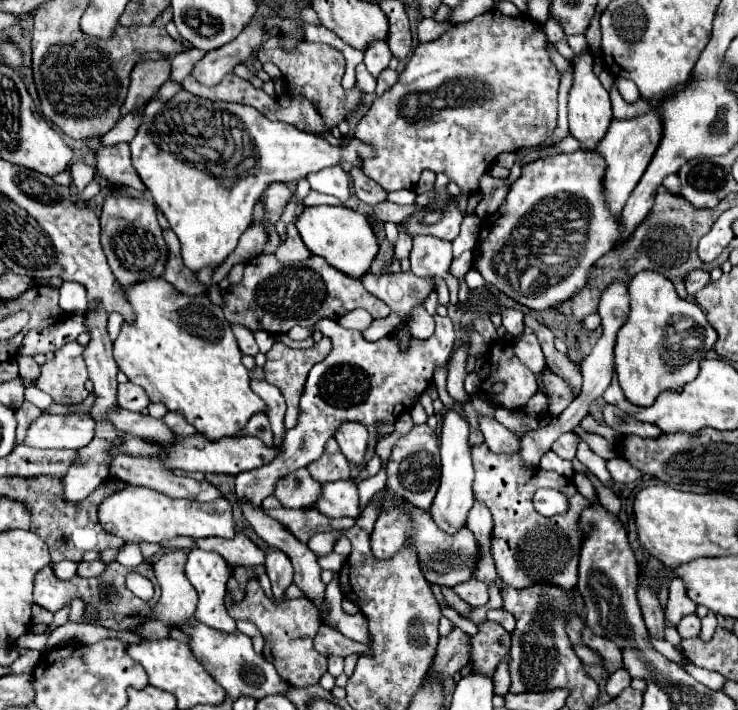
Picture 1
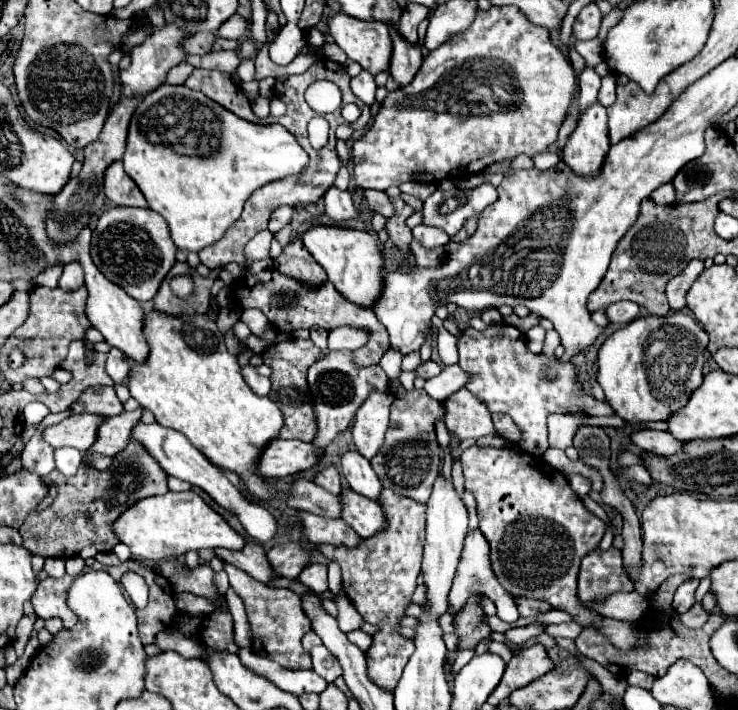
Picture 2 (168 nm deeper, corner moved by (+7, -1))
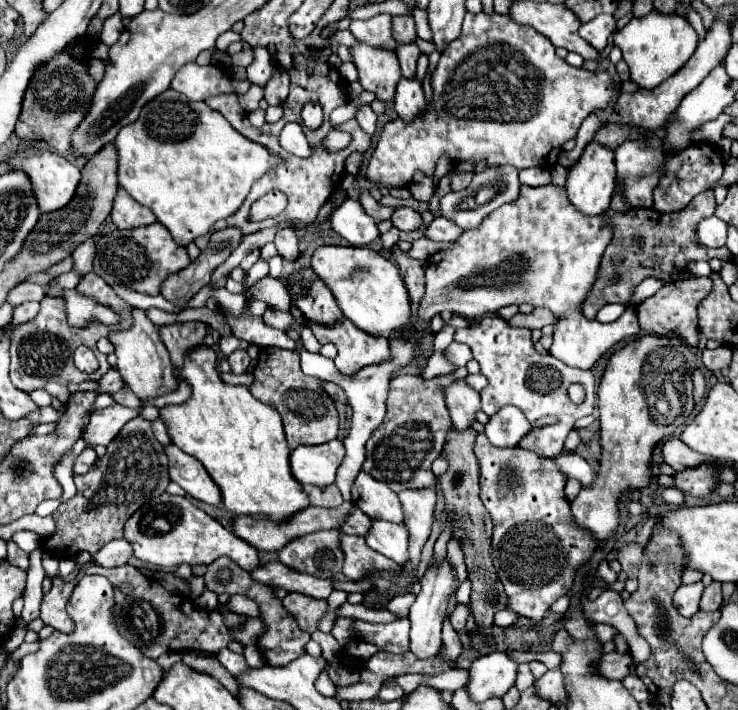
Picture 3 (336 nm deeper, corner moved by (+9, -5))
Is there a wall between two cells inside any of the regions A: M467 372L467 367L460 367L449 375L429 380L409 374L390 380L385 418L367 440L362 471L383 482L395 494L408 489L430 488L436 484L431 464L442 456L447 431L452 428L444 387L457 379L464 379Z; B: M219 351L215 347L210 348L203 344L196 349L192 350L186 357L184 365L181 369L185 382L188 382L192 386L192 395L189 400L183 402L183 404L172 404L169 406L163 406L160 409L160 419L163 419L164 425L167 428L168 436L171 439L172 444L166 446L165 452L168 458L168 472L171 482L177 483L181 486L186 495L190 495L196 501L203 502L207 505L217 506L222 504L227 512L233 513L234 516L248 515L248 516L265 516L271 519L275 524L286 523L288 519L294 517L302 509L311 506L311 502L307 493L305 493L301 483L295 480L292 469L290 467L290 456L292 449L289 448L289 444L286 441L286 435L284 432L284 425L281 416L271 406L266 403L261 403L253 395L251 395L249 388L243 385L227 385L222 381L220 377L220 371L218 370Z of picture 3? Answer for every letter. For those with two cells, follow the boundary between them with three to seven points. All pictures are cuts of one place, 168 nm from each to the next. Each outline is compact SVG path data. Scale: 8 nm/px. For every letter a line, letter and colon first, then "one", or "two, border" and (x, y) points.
A: one
B: two, border (172, 444), (194, 456), (203, 465), (218, 488), (222, 503)

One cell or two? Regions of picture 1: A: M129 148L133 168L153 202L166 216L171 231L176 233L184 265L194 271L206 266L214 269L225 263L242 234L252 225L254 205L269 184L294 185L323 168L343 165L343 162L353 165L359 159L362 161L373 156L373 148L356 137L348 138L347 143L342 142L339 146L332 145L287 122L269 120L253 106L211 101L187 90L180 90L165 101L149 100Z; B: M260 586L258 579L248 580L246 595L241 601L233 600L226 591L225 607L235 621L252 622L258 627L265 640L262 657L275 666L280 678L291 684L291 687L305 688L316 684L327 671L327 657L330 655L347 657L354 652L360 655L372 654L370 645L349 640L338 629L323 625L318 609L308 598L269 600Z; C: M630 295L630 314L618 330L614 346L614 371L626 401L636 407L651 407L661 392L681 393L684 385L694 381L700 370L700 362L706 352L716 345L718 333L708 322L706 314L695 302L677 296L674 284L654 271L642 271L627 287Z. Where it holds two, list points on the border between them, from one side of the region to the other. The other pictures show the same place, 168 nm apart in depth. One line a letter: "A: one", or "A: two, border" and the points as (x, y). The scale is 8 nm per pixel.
A: one
B: two, border (323, 625), (317, 630), (312, 642), (313, 646), (321, 654), (327, 656)
C: one

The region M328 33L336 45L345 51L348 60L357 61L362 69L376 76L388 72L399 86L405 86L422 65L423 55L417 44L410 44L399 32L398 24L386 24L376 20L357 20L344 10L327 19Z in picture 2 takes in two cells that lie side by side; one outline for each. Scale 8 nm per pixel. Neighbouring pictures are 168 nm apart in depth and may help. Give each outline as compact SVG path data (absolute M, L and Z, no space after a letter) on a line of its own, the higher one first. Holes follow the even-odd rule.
M342 10L327 19L327 27L328 33L336 45L345 51L348 60L357 61L362 69L374 76L389 70L393 46L388 24L376 20L357 20Z
M388 24L392 41L392 53L387 72L399 86L405 86L422 65L423 55L417 44L410 44L399 32L398 24Z

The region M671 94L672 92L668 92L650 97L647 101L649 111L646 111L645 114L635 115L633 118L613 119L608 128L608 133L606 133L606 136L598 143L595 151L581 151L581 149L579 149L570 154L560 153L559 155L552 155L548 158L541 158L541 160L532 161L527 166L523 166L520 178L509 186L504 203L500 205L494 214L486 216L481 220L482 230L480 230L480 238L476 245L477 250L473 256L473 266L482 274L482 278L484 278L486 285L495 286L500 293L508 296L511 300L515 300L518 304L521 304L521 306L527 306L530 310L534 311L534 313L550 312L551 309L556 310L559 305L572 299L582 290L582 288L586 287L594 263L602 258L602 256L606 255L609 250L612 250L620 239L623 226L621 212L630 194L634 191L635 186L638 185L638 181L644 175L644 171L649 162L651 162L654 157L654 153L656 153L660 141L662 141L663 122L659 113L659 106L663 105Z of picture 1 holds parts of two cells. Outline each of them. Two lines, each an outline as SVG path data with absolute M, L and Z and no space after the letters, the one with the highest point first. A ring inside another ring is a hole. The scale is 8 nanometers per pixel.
M672 92L650 97L647 101L649 111L645 114L635 115L633 118L613 119L608 128L608 133L598 143L596 152L599 152L606 162L604 188L608 202L608 208L612 213L621 213L628 201L630 194L634 191L638 181L644 175L649 162L663 136L663 122L659 113L659 106L663 105Z
M576 150L568 154L552 155L551 157L541 158L541 160L532 161L527 166L523 166L520 178L518 178L511 186L504 203L500 205L494 214L482 219L482 230L480 230L479 241L477 242L477 250L474 257L474 268L482 274L486 285L495 286L500 293L508 296L511 300L515 300L521 306L527 306L534 313L550 312L551 309L557 309L566 301L572 299L582 288L586 287L589 282L591 268L594 263L602 256L606 255L617 245L622 233L621 213L615 214L608 208L608 202L605 194L604 180L606 171L606 162L604 157L596 151Z

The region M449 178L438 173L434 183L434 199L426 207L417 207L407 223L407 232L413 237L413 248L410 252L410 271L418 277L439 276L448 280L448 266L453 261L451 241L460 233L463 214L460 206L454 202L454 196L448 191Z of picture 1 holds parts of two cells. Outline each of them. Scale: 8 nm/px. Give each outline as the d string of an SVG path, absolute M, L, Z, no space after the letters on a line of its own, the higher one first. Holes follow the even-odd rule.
M438 173L434 183L434 199L426 207L417 207L407 223L407 232L413 237L430 235L452 241L460 233L463 214L448 191L449 178Z
M430 235L413 236L413 248L409 259L410 271L414 275L439 276L448 280L448 266L453 261L451 241Z

